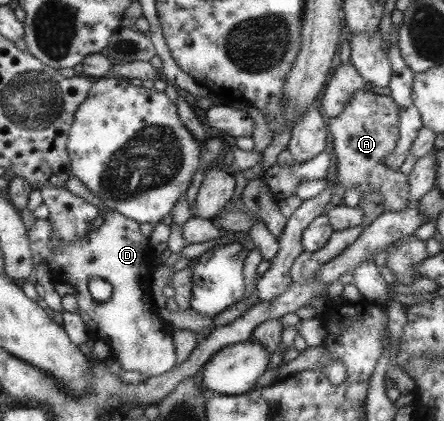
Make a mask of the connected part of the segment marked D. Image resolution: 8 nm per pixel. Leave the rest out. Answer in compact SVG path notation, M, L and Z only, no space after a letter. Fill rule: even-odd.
M112 210L101 212L103 223L85 236L68 243L60 250L50 250L48 241L52 237L52 226L47 220L35 219L33 227L27 231L30 240L32 262L37 265L44 263L51 273L52 281L71 285L77 294L77 315L81 317L91 340L107 340L111 343L111 357L115 358L123 371L139 371L147 377L155 377L171 370L176 361L175 348L173 347L173 329L165 324L158 316L157 307L150 301L149 278L156 269L153 259L154 252L148 245L148 239L140 234L139 224L129 220L123 215ZM99 277L111 286L111 297L105 303L95 301L89 291L89 279Z

